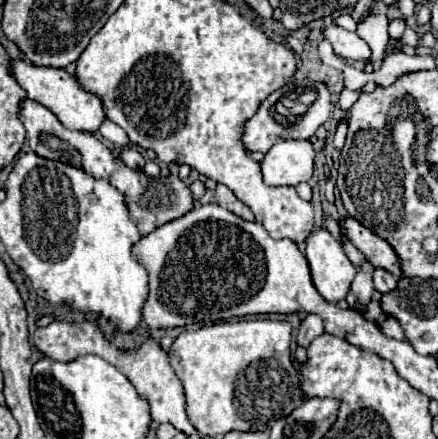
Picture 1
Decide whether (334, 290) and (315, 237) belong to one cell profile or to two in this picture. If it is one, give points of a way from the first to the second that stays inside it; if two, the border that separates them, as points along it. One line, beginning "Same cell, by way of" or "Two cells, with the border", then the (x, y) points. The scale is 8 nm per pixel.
Same cell, by way of (332, 268)

